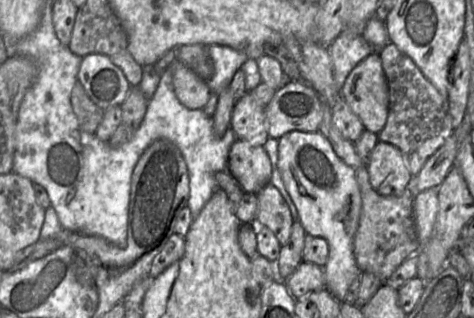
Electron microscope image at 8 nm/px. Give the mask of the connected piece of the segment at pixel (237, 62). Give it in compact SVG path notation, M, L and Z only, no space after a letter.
M218 44L208 46L208 52L214 64L214 74L207 84L210 92L219 95L229 88L235 73L249 58L242 51Z

